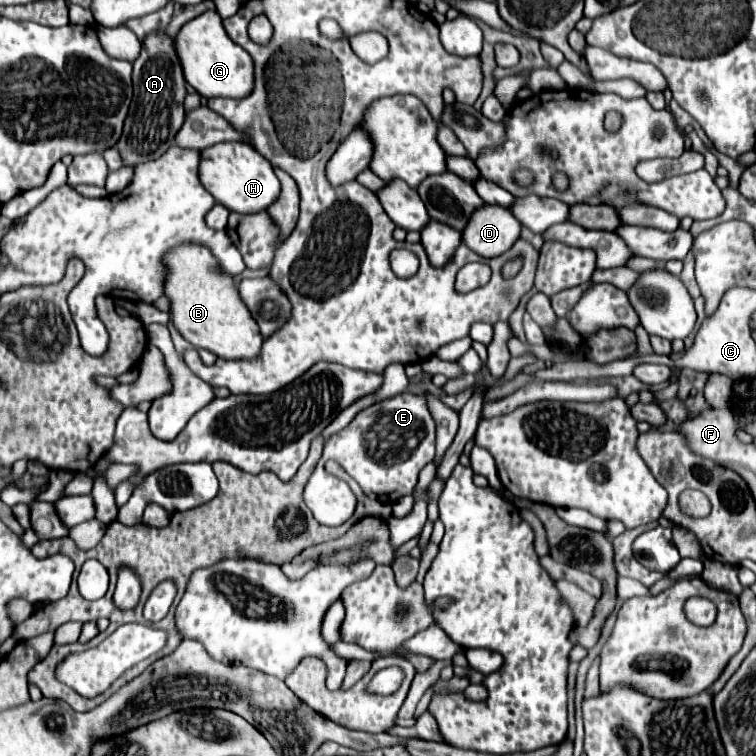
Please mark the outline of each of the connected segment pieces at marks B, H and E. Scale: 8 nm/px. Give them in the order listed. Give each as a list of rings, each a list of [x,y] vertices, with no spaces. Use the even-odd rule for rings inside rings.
[[[177,245],[173,253],[165,253],[165,267],[169,273],[165,275],[165,297],[169,299],[169,315],[175,329],[181,333],[197,349],[207,349],[221,359],[251,359],[257,357],[263,345],[263,337],[255,319],[249,313],[247,305],[241,303],[241,295],[237,295],[235,277],[229,277],[217,269],[217,259],[203,245]]]
[[[223,141],[221,145],[203,149],[199,173],[201,183],[205,185],[205,189],[209,189],[215,201],[237,213],[257,213],[261,209],[267,209],[281,191],[279,179],[273,173],[273,165],[245,141]]]
[[[401,393],[379,401],[355,415],[355,419],[325,441],[319,469],[325,461],[337,461],[371,499],[395,503],[403,495],[411,495],[419,471],[435,457],[435,421],[427,409],[423,395]]]

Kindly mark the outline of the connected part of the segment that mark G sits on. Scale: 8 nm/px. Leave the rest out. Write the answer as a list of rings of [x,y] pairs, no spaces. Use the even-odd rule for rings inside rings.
[[[205,11],[187,21],[173,39],[179,55],[185,81],[203,97],[231,97],[239,99],[253,89],[253,61],[243,47],[233,43],[221,25],[217,11]]]

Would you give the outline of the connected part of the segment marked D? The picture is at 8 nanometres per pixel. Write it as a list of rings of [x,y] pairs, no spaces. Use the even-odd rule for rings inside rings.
[[[487,205],[469,217],[469,225],[461,231],[463,243],[481,257],[497,257],[507,251],[521,235],[521,223],[509,209]]]

